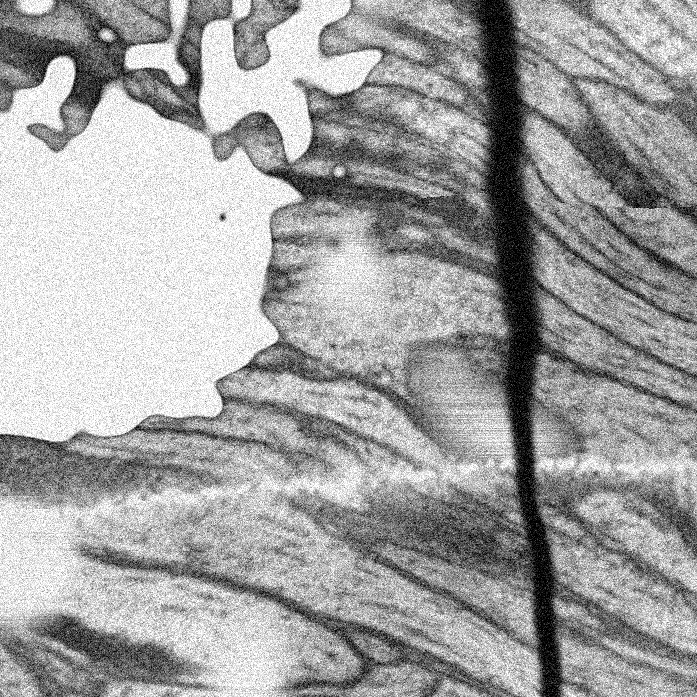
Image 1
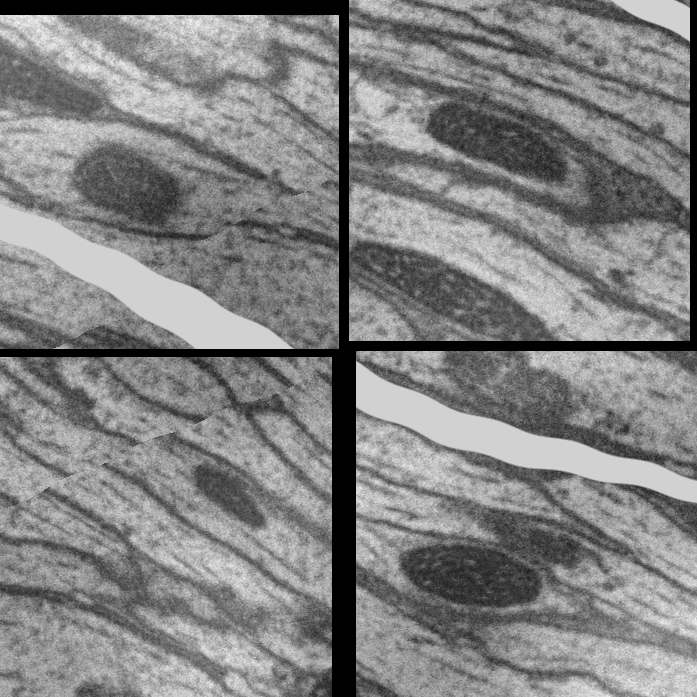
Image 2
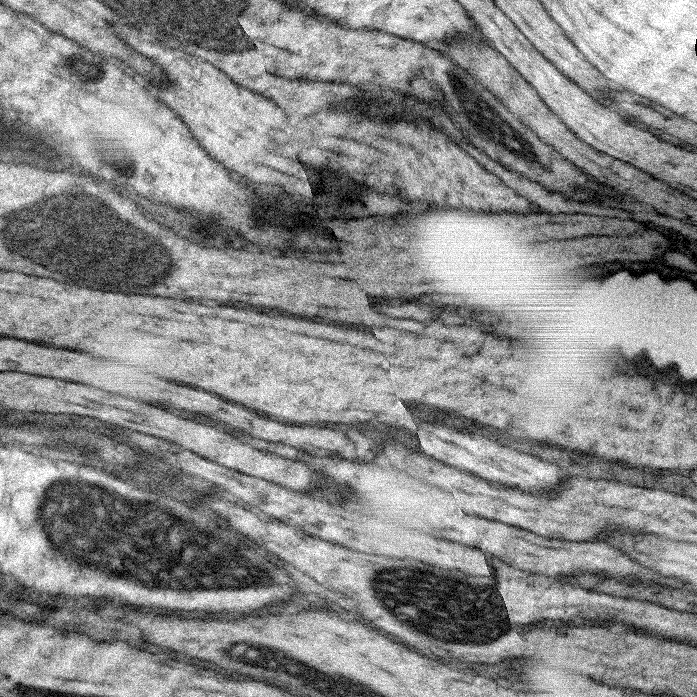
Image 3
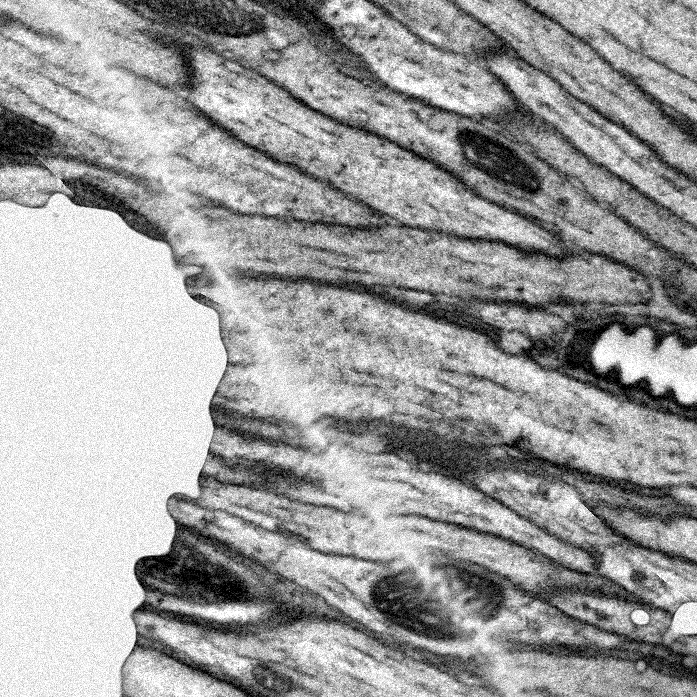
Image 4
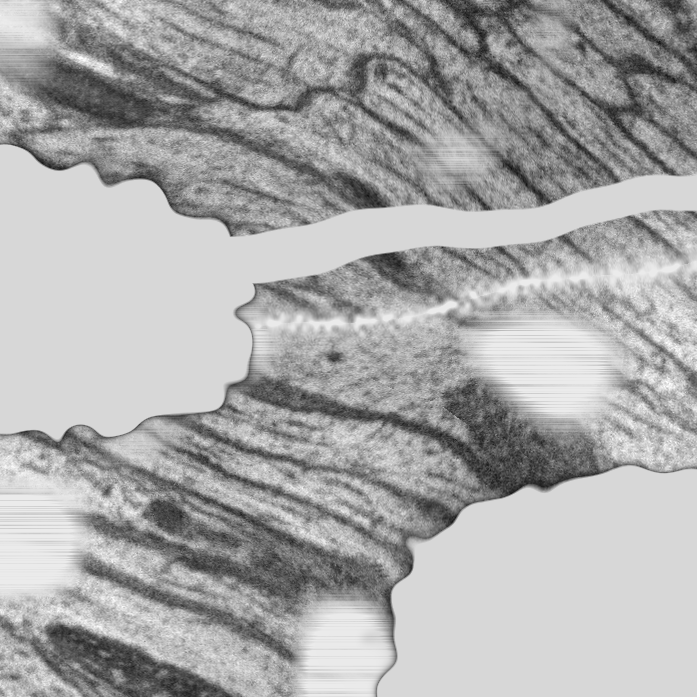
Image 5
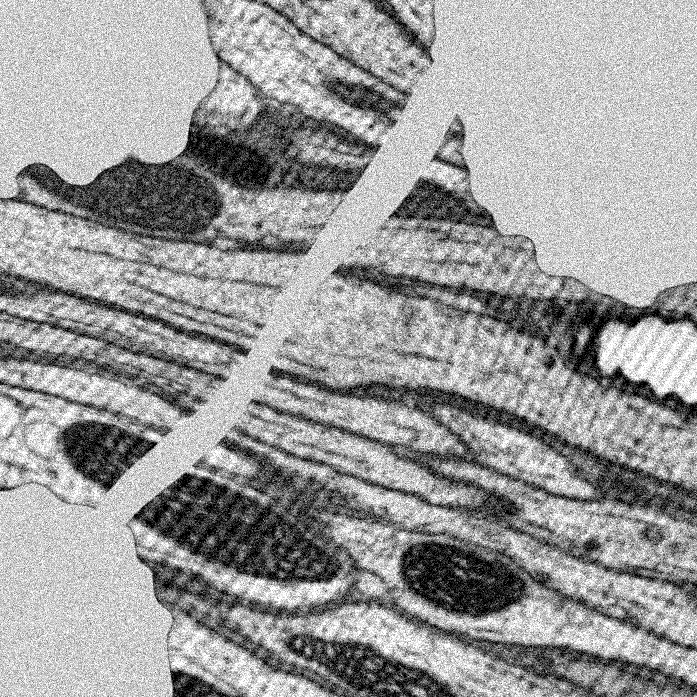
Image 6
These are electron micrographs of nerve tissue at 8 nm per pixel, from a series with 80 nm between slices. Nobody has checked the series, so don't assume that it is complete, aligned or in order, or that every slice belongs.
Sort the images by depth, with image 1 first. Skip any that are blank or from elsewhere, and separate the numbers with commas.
1, 5, 2, 4, 3, 6

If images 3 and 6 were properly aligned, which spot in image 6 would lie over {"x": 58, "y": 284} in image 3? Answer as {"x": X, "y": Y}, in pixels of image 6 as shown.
{"x": 101, "y": 226}

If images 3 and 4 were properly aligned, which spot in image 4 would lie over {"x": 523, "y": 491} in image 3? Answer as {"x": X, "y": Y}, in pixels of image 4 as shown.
{"x": 546, "y": 518}

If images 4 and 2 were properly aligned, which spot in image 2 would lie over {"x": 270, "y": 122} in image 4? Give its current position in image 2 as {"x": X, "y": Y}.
{"x": 329, "y": 108}

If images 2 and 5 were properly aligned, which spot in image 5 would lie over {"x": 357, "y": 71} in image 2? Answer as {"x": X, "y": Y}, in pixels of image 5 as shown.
{"x": 76, "y": 444}

